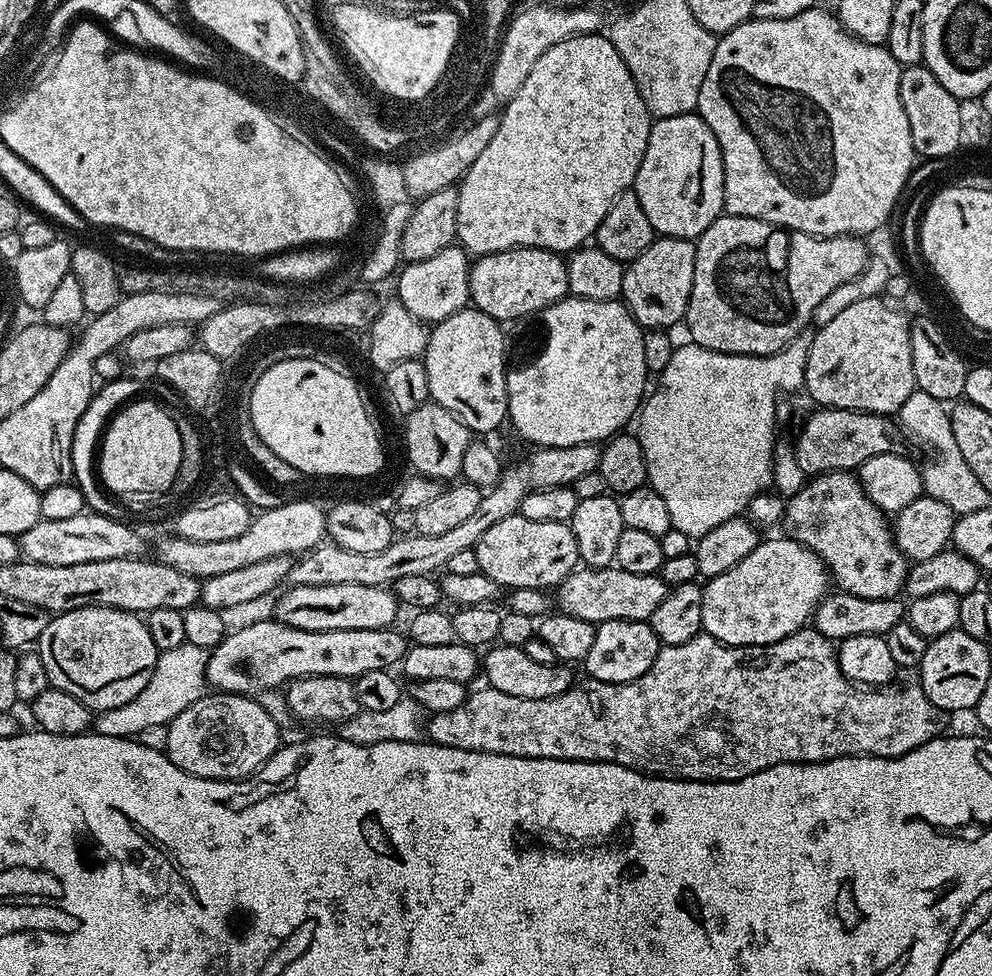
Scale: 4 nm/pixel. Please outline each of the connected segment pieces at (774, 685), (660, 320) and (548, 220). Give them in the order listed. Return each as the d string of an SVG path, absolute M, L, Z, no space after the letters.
M805 626L773 644L755 644L754 646L730 646L701 634L682 642L678 646L669 644L661 647L654 658L650 670L629 684L611 684L591 678L585 684L577 683L554 698L514 698L514 694L502 694L487 686L469 691L468 699L446 714L436 714L427 721L426 728L431 739L442 746L458 750L474 750L486 754L506 754L514 758L538 758L539 760L599 760L601 764L621 764L650 776L662 776L678 780L741 780L750 774L758 774L775 764L820 764L823 760L833 760L839 756L905 756L910 750L936 739L945 731L946 714L920 689L919 683L912 682L905 688L888 686L883 690L873 690L868 686L857 686L842 674L836 657L838 648L831 640L816 631L815 627Z
M660 236L625 267L620 291L622 302L645 330L672 330L688 315L690 286L694 286L696 245L691 240Z
M604 34L571 36L550 46L550 50L546 50L546 54L542 54L542 58L534 62L534 67L530 69L530 74L526 74L526 82L522 82L518 94L514 94L510 103L503 105L499 117L500 125L498 130L494 130L494 138L490 138L486 150L478 154L478 162L474 162L474 166L470 166L464 179L459 181L456 240L469 253L476 256L485 256L491 252L511 248L545 248L551 252L571 254L577 248L587 245L595 237L598 222L606 218L606 210L610 210L614 198L618 198L618 194L629 191L635 185L638 166L642 166L642 154L646 154L646 142L650 138L650 130L654 123L646 102L642 102L638 94L638 86L626 62L622 62L622 54L614 50L611 39Z

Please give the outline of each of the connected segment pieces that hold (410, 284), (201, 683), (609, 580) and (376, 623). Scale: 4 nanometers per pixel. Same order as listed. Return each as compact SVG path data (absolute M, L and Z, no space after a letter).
M453 246L442 250L438 254L434 254L434 258L426 258L422 262L408 262L399 269L398 275L394 280L394 292L398 296L404 292L404 296L399 299L402 306L406 306L406 310L410 310L410 314L414 314L414 318L423 320L428 316L425 324L431 326L439 321L436 316L442 317L443 320L450 318L450 314L454 314L458 310L469 307L470 297L468 295L468 269L470 267L470 256L463 247Z
M190 643L159 653L154 674L150 674L150 682L146 682L142 694L138 694L138 698L130 698L130 702L122 706L99 713L94 720L95 731L110 738L137 738L143 729L151 725L167 725L178 718L186 706L194 706L194 702L206 695L209 655L209 649Z
M615 566L606 568L577 567L554 589L554 604L559 611L574 618L598 625L611 620L643 620L645 622L658 610L662 598L670 591L668 583L659 576L630 574Z
M292 586L274 600L274 619L298 630L378 630L397 622L395 591L384 586Z

